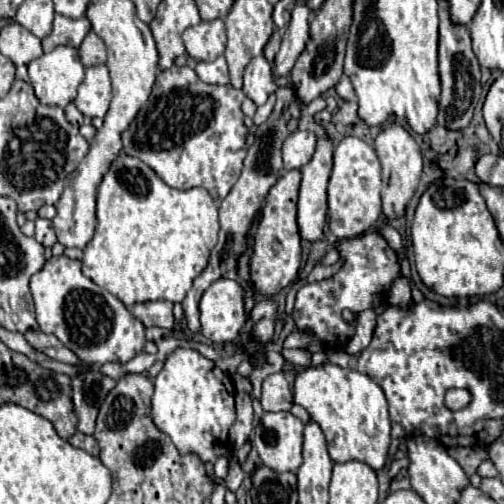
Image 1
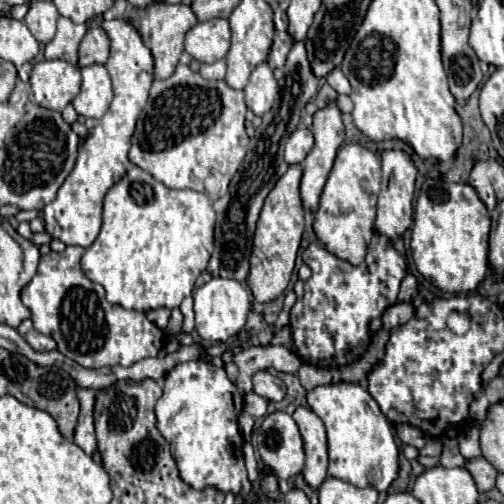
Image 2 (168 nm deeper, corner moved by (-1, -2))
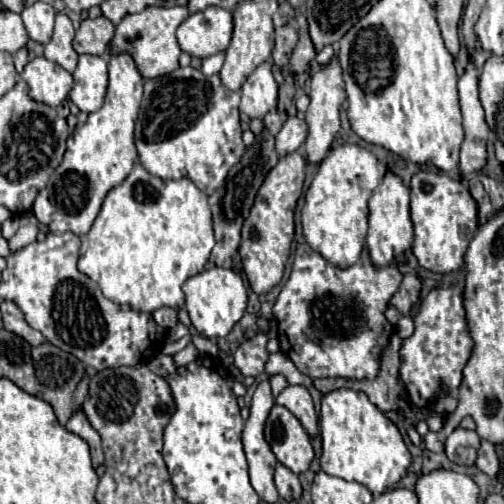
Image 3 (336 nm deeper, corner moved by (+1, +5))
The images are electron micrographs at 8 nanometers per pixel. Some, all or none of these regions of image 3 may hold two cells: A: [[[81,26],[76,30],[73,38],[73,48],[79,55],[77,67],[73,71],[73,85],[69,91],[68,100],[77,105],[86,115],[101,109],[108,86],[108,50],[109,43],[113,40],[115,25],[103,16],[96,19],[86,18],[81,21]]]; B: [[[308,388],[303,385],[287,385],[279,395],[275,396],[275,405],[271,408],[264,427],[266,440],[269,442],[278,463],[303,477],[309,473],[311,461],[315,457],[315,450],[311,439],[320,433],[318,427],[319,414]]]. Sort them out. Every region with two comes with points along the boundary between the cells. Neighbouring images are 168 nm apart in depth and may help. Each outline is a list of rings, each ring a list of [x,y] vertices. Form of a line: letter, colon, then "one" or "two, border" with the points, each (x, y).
A: two, border (79, 55), (81, 53), (88, 53), (106, 56)
B: two, border (275, 404), (283, 405), (312, 437)

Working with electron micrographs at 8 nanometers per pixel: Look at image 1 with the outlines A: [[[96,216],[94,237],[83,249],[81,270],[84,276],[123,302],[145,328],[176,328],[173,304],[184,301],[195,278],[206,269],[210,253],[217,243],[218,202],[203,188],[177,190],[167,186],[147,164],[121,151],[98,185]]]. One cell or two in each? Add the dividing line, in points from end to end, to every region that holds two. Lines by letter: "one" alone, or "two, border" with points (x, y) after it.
A: two, border (172, 305), (167, 300), (158, 299), (134, 302), (127, 307)

